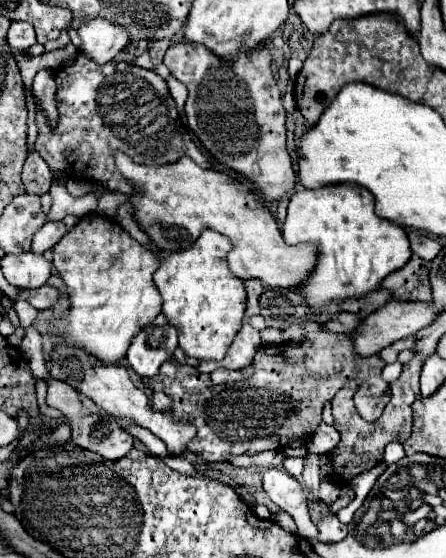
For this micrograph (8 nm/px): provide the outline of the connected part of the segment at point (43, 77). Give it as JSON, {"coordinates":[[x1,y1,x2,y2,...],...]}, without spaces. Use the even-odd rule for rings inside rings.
{"coordinates":[[40,69,34,77,34,97,42,105,42,109,48,115,48,123,56,127,58,123,58,109,56,109,56,83,54,75,48,69]]}

